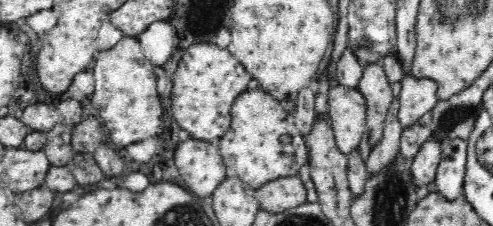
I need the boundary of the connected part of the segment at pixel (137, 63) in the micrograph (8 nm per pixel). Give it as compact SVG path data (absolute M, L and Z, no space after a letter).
M124 36L110 51L100 51L94 61L96 91L92 95L94 113L100 117L102 125L108 129L112 143L126 147L136 141L160 135L164 131L164 109L160 95L156 91L154 65L144 57L136 37Z

